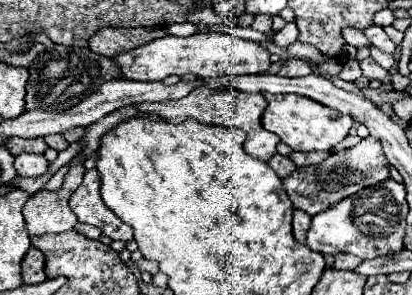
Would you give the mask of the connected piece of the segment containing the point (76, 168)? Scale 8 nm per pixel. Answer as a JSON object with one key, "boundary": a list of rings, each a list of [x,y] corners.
{"boundary":[[[75,162],[69,166],[65,184],[59,192],[41,190],[25,202],[23,216],[31,238],[43,234],[61,234],[75,228],[77,216],[69,208],[69,194],[81,184],[83,176],[85,176],[83,162]]]}

